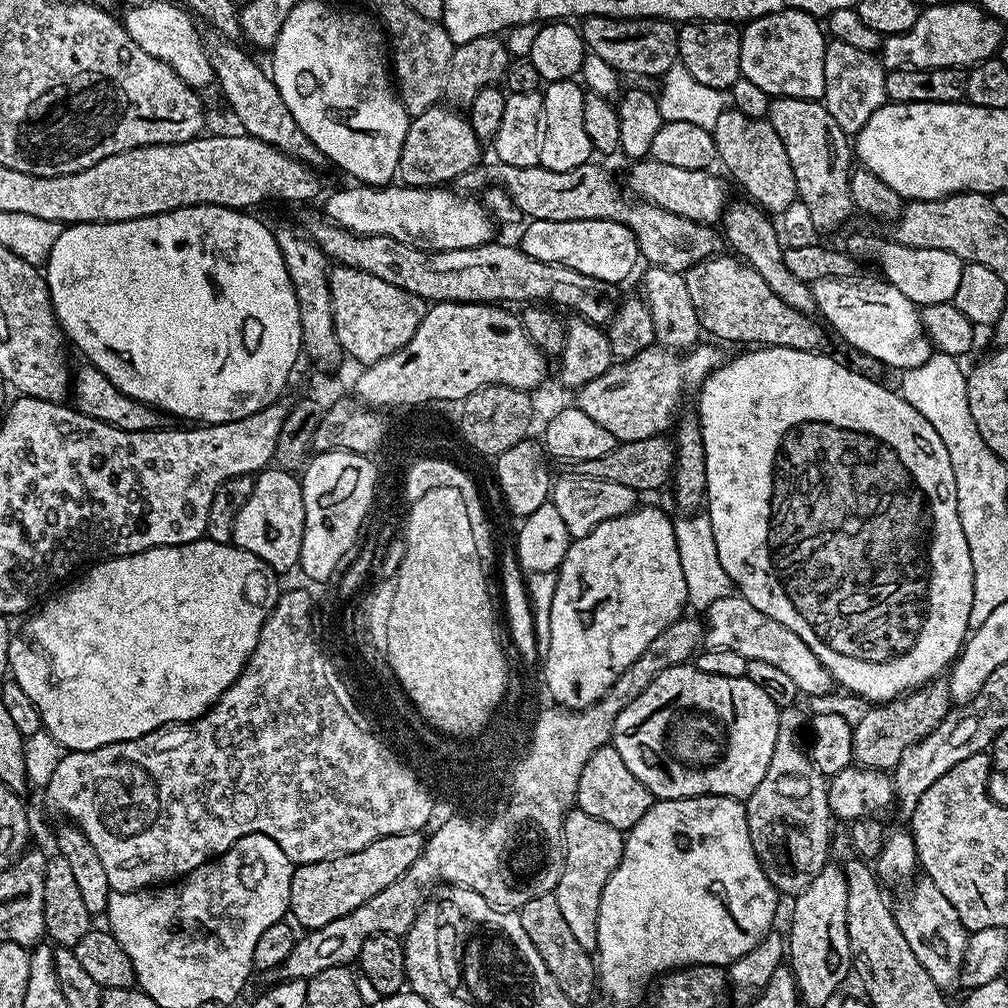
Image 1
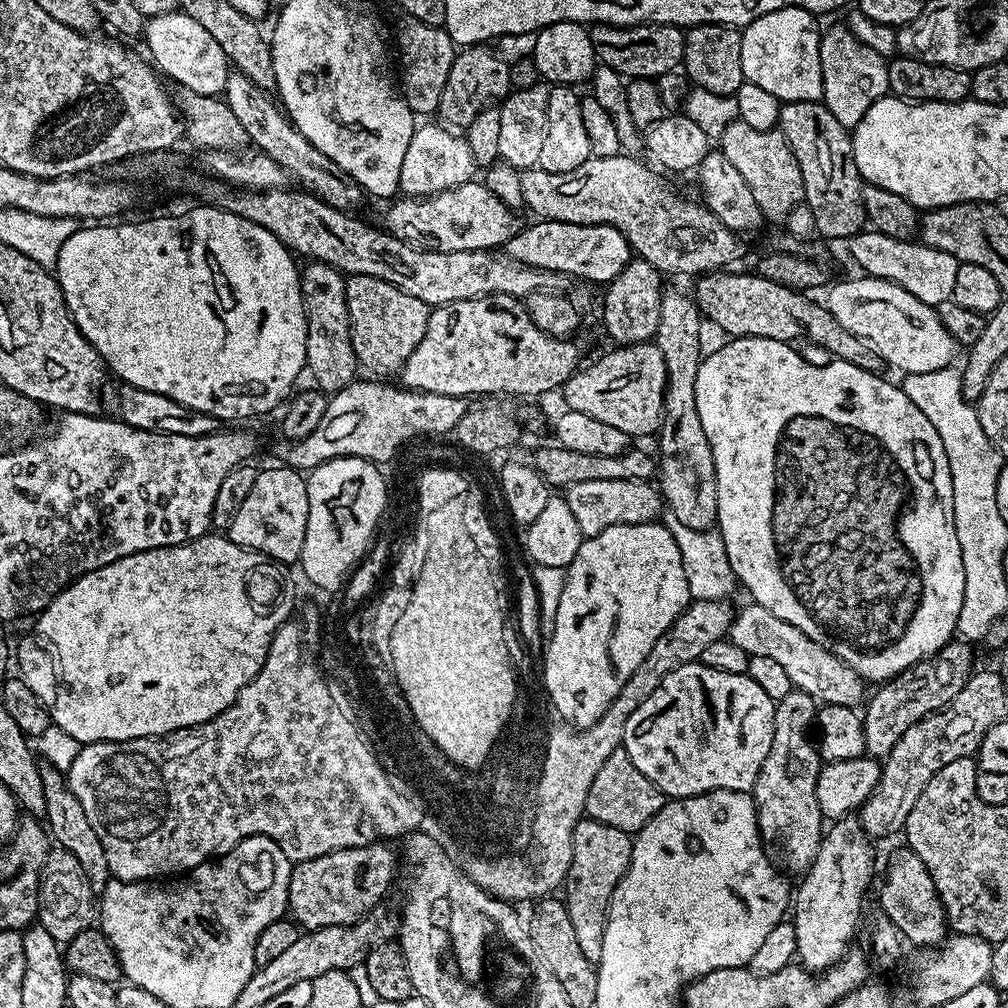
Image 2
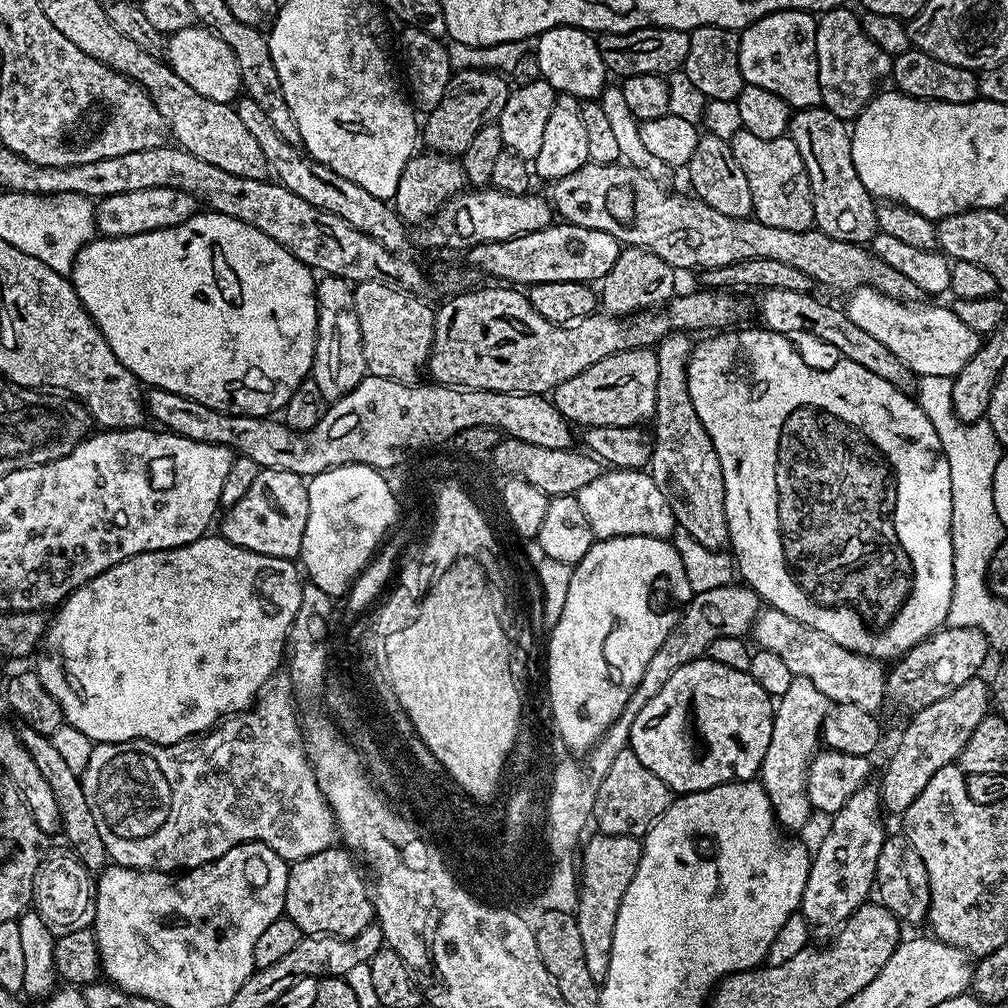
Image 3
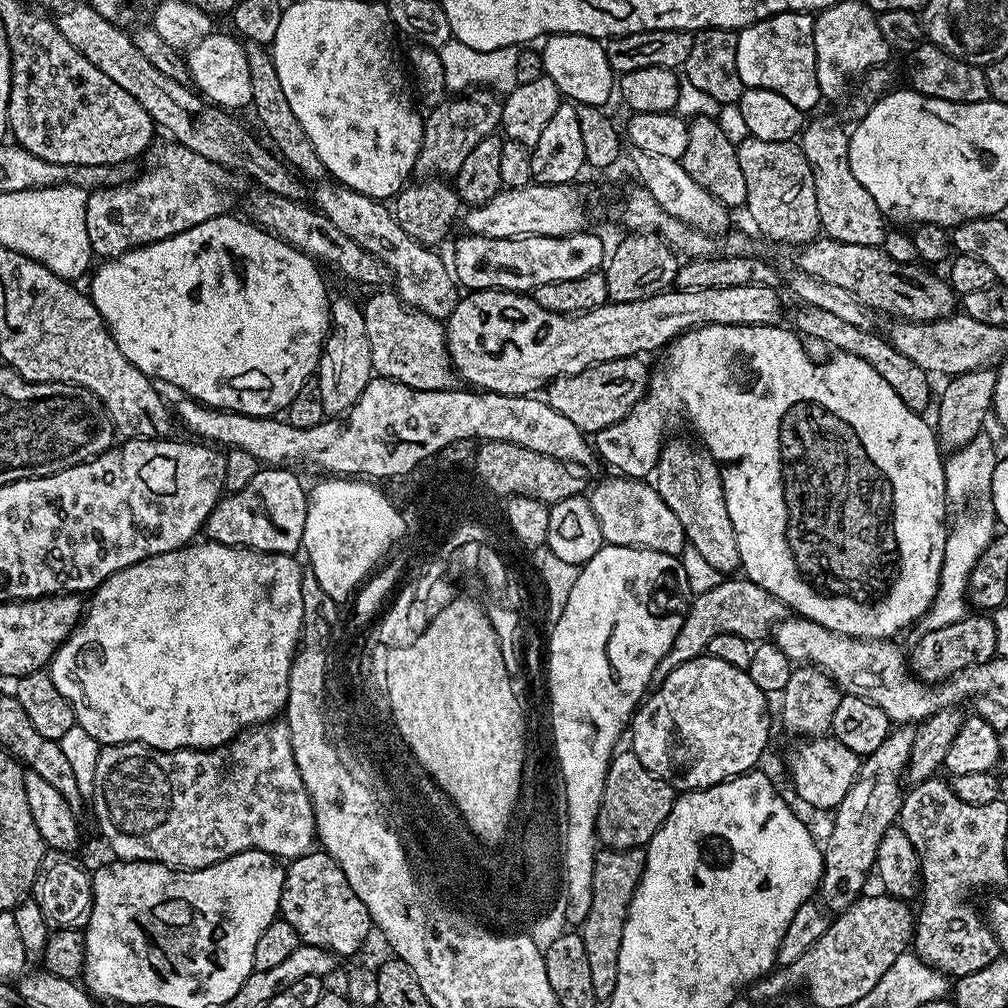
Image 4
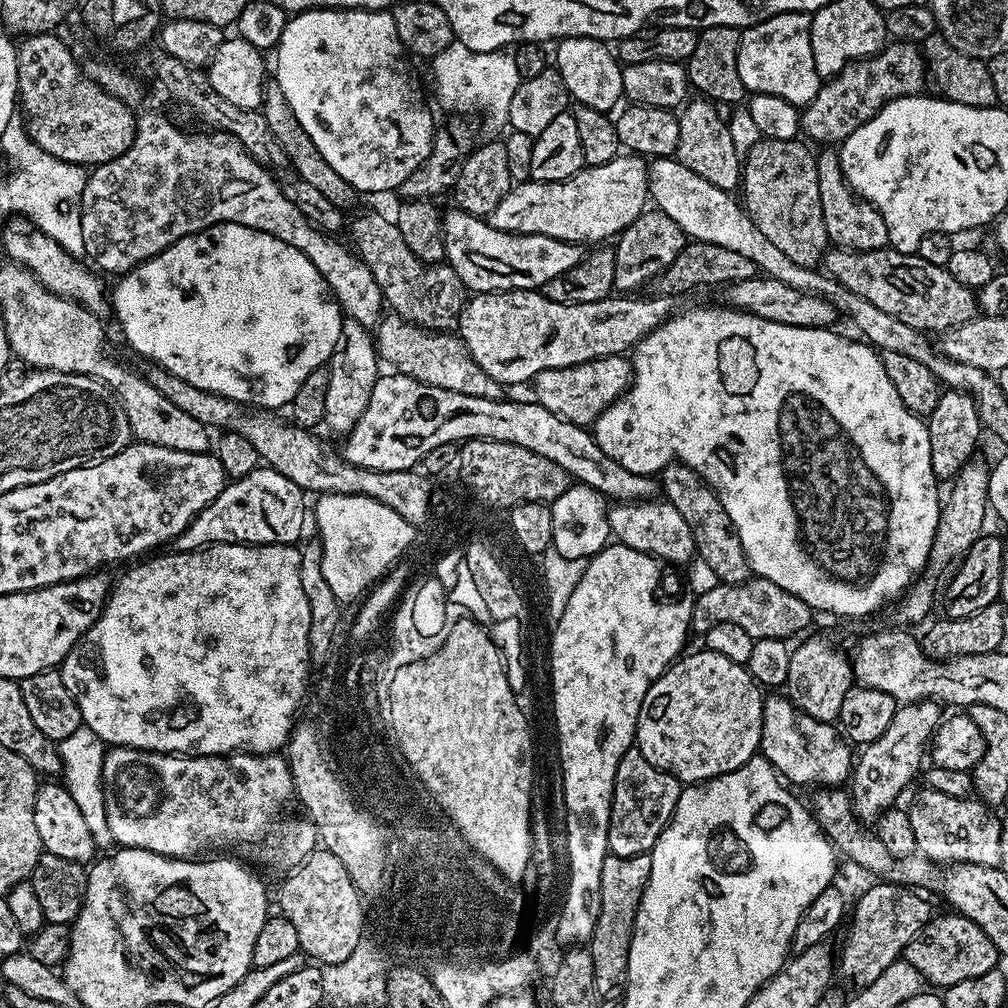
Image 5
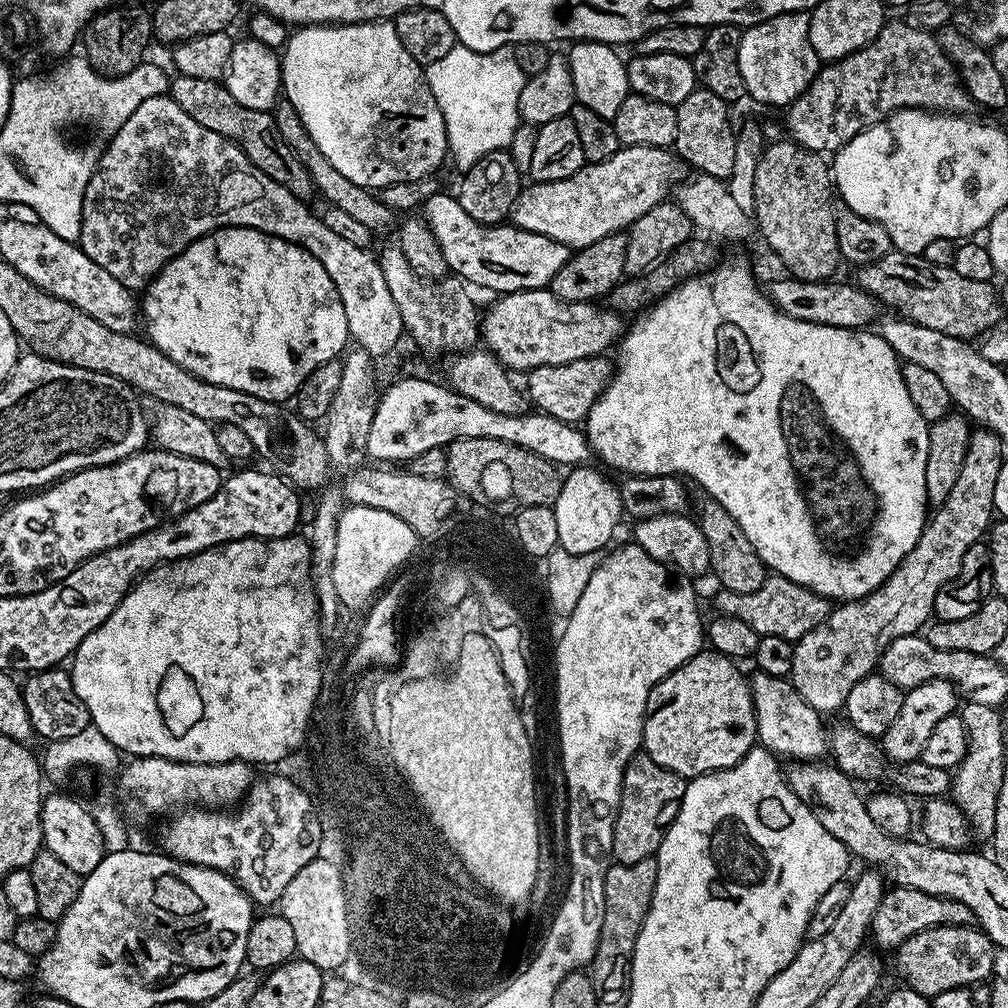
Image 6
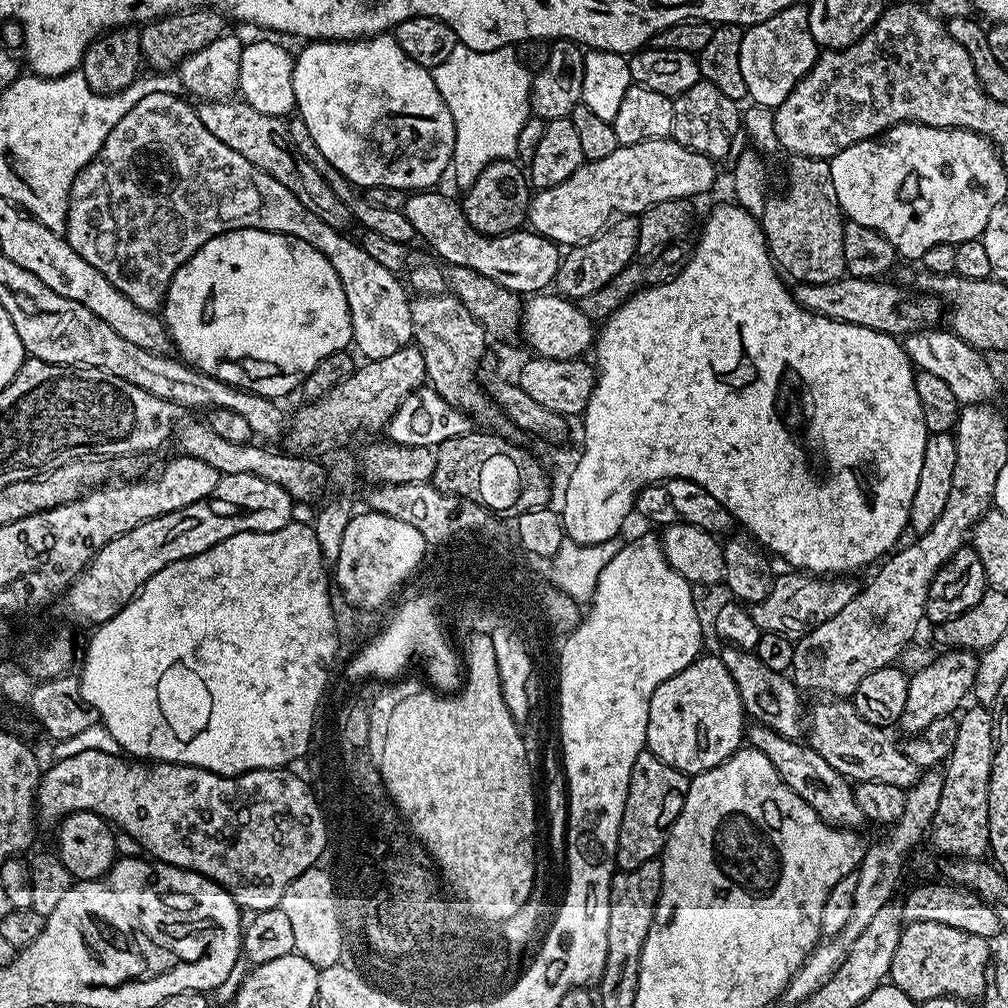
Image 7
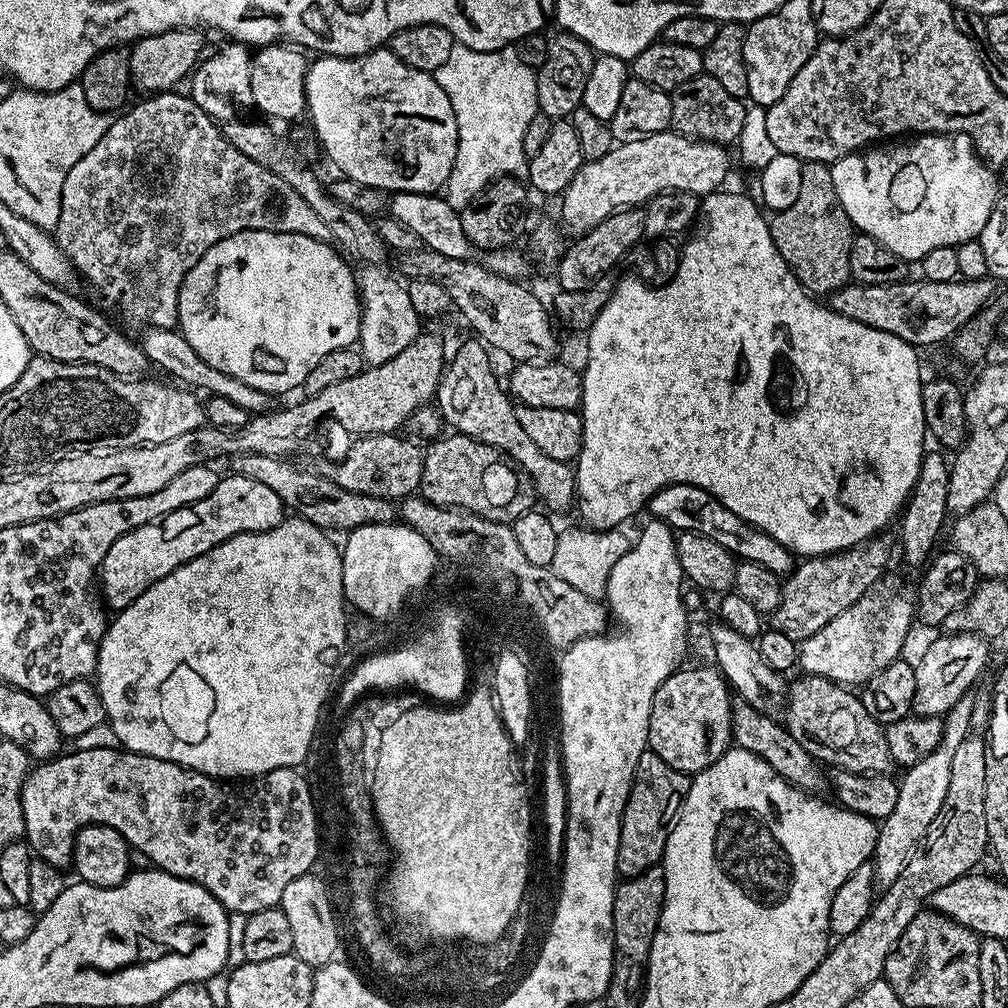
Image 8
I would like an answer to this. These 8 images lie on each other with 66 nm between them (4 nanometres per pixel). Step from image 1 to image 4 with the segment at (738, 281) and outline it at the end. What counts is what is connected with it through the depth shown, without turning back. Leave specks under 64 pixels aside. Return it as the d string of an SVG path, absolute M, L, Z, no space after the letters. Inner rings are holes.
M805 304L797 307L795 331L801 337L807 338L809 341L821 340L824 344L836 348L837 353L849 352L858 358L862 358L864 362L870 362L870 366L874 366L874 370L878 370L878 374L894 389L894 394L898 394L898 398L902 398L902 402L906 402L906 406L910 410L921 414L927 413L934 400L934 388L932 392L932 384L930 381L930 373L922 370L922 366L918 366L918 362L910 362L910 358L906 358L906 354L902 354L892 345L891 339L882 337L876 333L876 330L859 328L853 326L852 323L838 318L834 314L829 314L826 310L818 310L818 306L810 306Z

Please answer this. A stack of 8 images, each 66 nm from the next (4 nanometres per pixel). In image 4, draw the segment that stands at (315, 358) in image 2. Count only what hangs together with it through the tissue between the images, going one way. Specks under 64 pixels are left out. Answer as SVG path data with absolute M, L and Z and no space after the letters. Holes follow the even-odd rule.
M340 296L331 301L331 328L324 339L324 351L320 354L318 383L322 394L322 406L329 417L336 418L358 402L362 390L374 379L370 338L366 338L366 318L363 307Z

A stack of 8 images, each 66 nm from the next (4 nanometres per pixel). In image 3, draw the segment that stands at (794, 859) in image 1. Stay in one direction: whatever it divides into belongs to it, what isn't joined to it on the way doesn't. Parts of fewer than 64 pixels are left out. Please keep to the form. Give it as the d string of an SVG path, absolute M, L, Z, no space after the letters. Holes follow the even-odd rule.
M793 676L786 694L775 701L770 746L766 746L766 758L760 764L758 779L770 798L776 823L781 829L804 828L808 824L808 815L813 815L814 809L808 800L808 767L816 758L822 740L820 728L829 707L826 694L822 694L814 682L801 676Z

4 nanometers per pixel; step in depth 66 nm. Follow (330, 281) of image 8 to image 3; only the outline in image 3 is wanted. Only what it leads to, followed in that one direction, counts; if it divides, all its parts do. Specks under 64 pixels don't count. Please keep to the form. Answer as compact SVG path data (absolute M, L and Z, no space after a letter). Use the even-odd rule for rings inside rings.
M200 210L178 226L150 230L146 234L133 236L94 238L77 254L70 279L82 306L90 314L98 330L102 330L106 342L110 342L114 358L118 358L118 362L122 362L122 366L126 366L126 370L135 374L141 385L148 388L161 388L174 394L182 394L186 398L194 398L194 402L202 402L202 406L210 406L219 412L233 412L235 416L268 418L275 413L272 412L275 408L276 411L284 409L286 402L290 402L290 394L294 394L300 383L309 379L316 353L318 330L317 277L313 269L308 268L298 258L294 258L290 250L278 246L274 238L266 238L262 230L254 230L254 226L238 222L238 218L230 218L221 212Z

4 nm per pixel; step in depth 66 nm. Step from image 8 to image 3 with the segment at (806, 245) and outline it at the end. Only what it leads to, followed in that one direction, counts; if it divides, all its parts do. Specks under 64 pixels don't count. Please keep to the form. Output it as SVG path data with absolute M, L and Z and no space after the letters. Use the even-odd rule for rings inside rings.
M743 130L734 134L730 141L732 153L750 182L750 198L755 219L766 226L778 226L778 230L805 232L814 224L814 206L810 178L806 174L806 162L798 154L791 135L778 138L758 138Z

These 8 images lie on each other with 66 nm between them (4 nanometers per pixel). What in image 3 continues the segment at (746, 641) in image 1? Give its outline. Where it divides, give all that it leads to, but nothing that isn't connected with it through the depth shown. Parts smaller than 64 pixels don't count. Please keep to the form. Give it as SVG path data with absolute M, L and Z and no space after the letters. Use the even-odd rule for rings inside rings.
M765 607L760 612L750 636L753 641L757 640L755 643L759 647L770 650L770 654L778 654L793 676L814 682L832 704L862 706L862 710L873 714L885 707L886 668L881 661L846 650L846 646L838 646L838 642L826 638L826 634L798 622L798 618L790 618L790 614L782 614L777 608Z

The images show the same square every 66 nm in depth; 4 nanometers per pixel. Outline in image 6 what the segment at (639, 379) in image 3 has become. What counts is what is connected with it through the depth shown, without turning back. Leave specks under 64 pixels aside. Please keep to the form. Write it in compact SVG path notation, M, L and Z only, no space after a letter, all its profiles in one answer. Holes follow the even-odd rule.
M607 355L578 358L578 362L538 366L527 373L527 395L539 411L558 418L567 424L576 424L588 419L588 411L598 402L598 398L608 388L612 380L614 364Z

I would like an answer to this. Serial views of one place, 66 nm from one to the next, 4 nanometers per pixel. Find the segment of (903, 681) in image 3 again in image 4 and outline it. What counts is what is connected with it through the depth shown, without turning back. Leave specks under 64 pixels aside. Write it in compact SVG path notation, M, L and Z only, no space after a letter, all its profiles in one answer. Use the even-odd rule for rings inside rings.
M972 614L952 618L949 624L941 628L932 628L916 645L910 648L910 668L919 679L926 684L938 684L942 680L949 680L956 672L966 670L975 664L984 664L996 656L998 634L991 615Z

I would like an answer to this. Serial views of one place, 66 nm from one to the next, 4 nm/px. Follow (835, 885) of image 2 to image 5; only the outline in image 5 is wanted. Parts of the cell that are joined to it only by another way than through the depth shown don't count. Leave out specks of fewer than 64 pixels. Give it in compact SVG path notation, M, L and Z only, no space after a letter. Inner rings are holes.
M919 700L917 704L901 704L896 709L894 718L890 718L890 726L882 733L882 738L863 745L864 752L855 757L850 777L850 795L852 808L864 822L875 822L888 808L897 803L896 800L904 792L904 787L917 779L921 771L920 763L926 760L926 749L932 735L940 727L942 719L941 705L934 700Z

